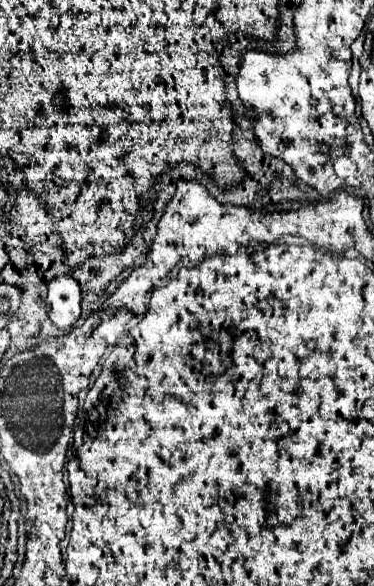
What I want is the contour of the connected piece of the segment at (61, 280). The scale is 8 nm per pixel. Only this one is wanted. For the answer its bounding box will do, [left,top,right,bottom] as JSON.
[47,277,80,327]

